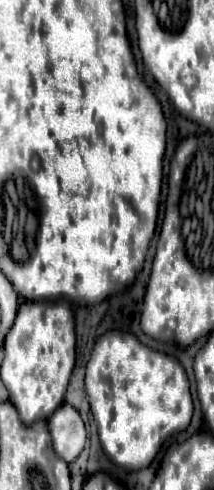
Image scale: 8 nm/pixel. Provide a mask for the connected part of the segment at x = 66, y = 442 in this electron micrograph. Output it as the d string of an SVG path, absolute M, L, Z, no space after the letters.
M63 403L47 419L47 427L53 437L55 453L67 463L77 459L77 455L85 447L85 423L81 415L77 413L77 409Z

